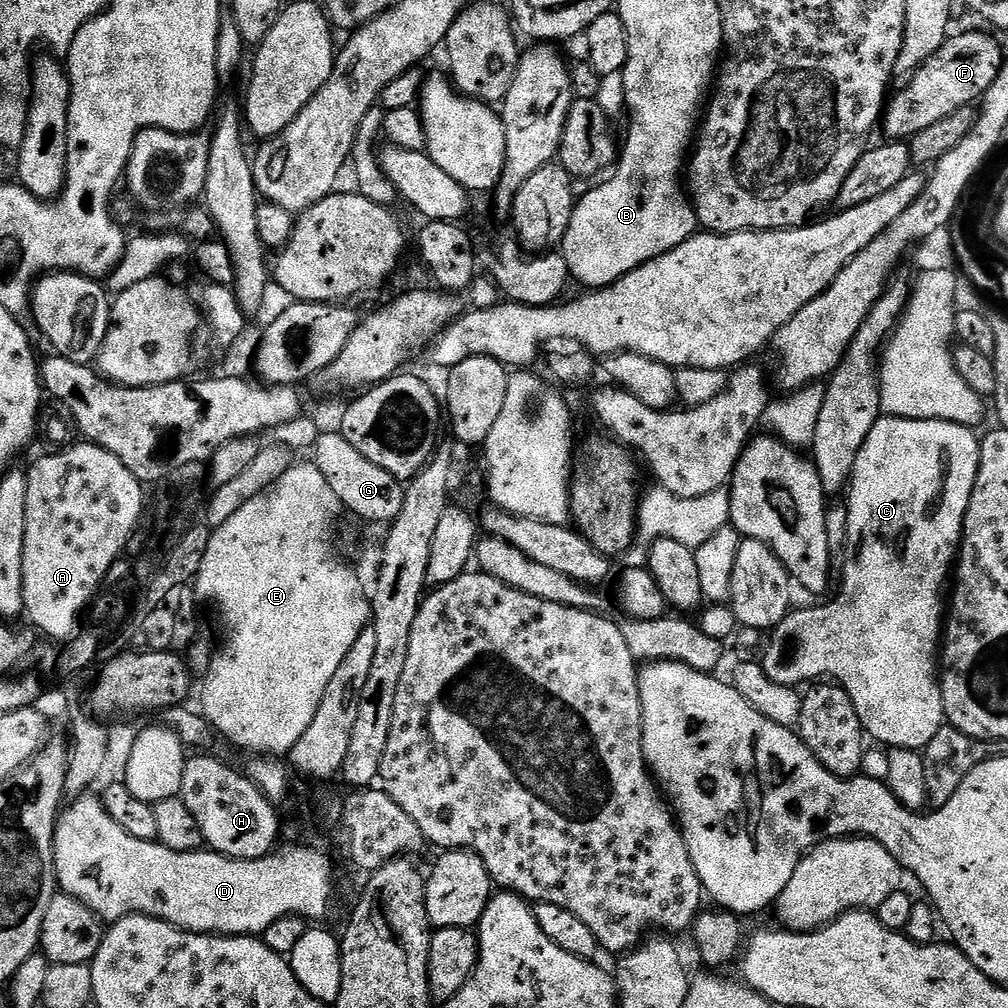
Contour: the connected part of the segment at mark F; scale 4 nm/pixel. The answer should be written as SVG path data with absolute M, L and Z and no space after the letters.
M960 32L957 34L949 35L948 39L944 41L943 46L937 52L935 52L931 58L924 64L924 67L919 68L917 72L913 72L910 79L907 81L908 84L896 97L893 95L891 99L887 101L886 107L882 113L882 129L889 141L892 142L904 142L913 136L917 136L922 130L926 130L926 126L934 126L934 122L942 122L942 118L946 118L946 114L954 114L954 110L959 108L966 108L975 105L986 94L986 90L990 90L990 82L994 82L994 78L998 78L998 70L1006 63L1006 56L1004 52L1000 49L1000 44L992 36L987 36L984 32Z

